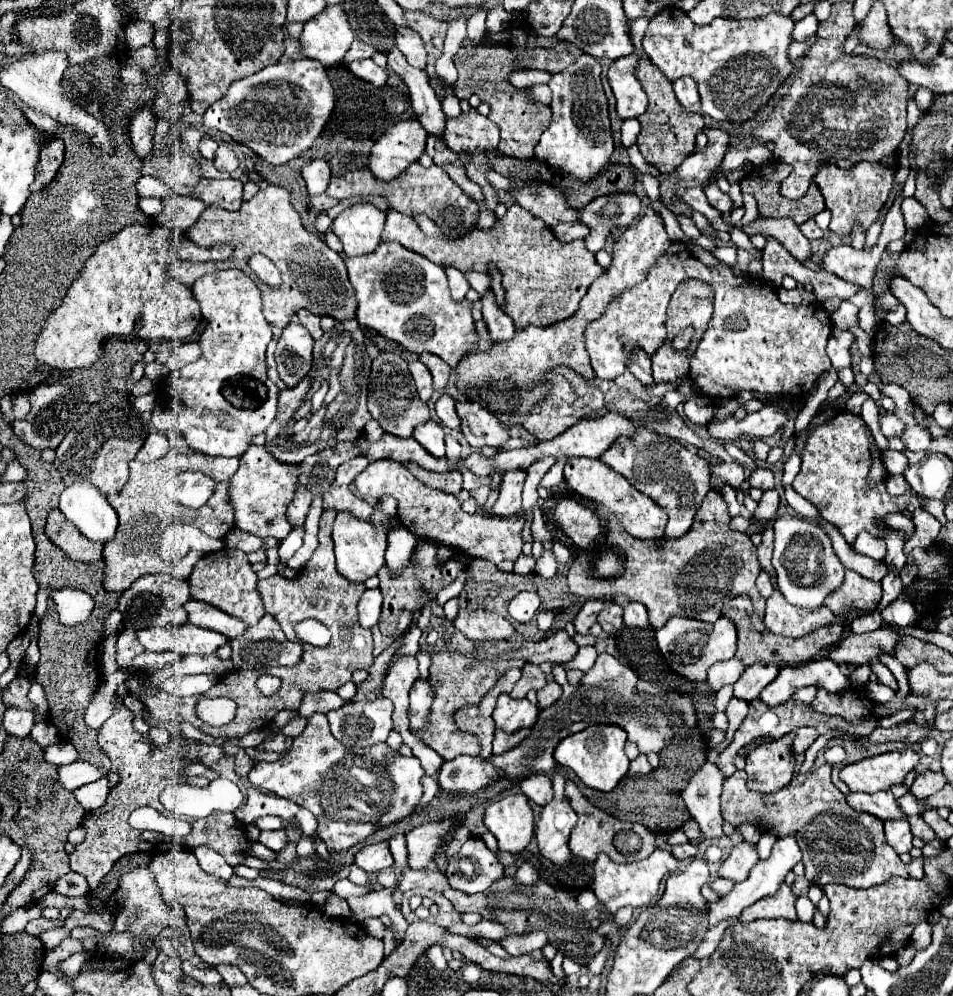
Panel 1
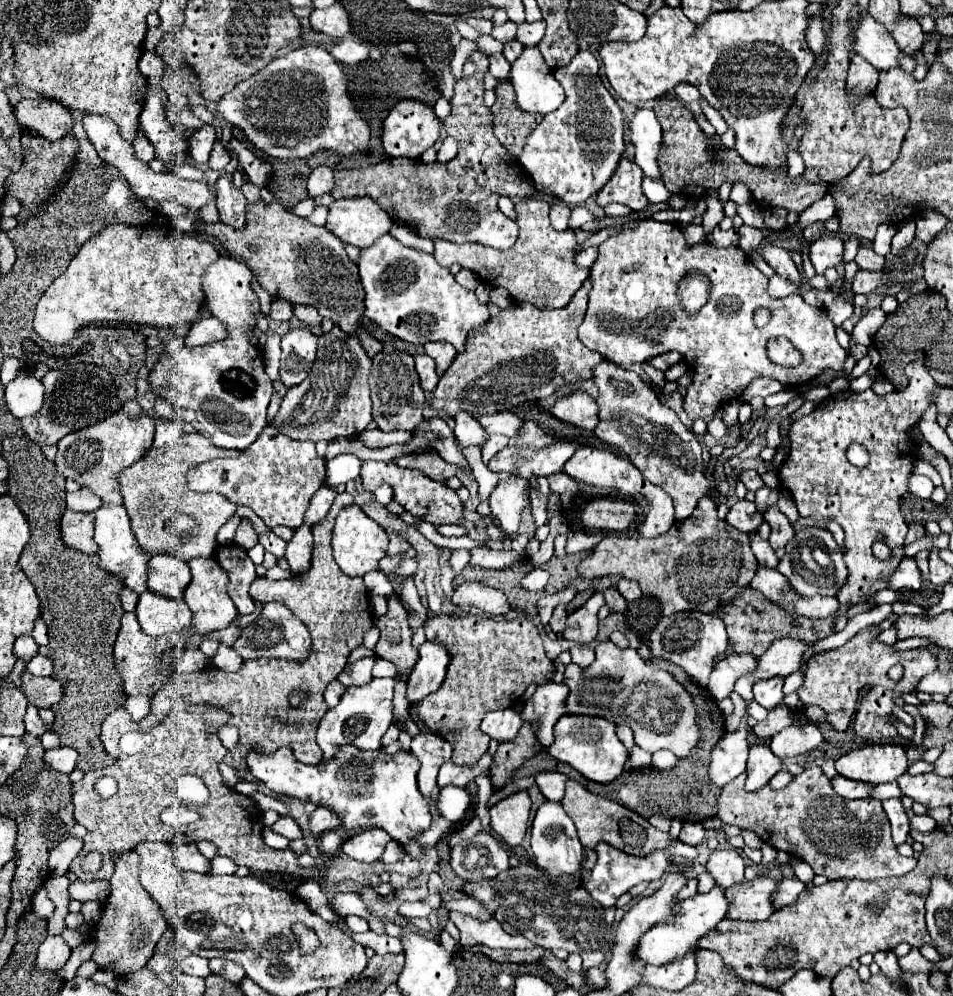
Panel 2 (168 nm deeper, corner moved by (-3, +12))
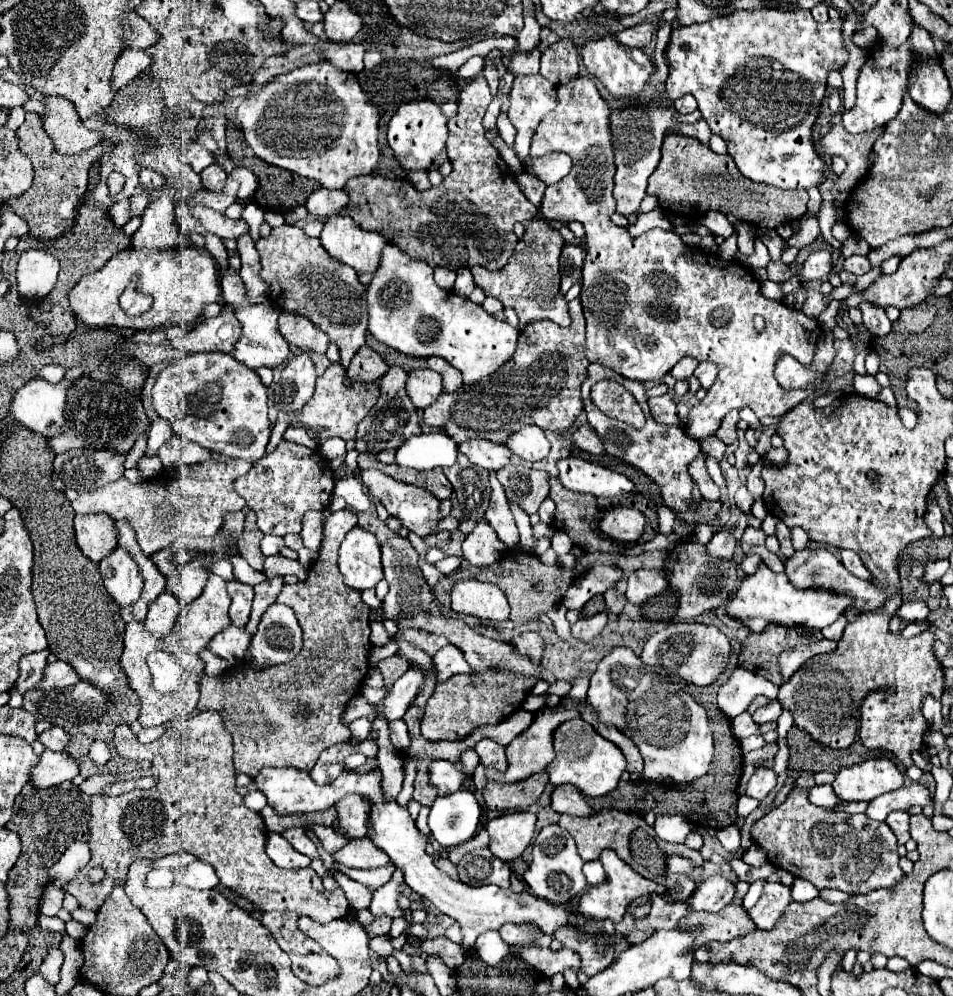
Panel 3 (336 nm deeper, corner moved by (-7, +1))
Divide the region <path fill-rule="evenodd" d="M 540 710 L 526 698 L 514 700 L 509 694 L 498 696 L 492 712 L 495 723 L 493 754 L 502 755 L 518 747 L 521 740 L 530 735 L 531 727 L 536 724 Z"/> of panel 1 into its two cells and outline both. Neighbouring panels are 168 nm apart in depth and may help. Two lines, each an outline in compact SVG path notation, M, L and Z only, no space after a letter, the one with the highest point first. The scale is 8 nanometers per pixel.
M502 694L498 696L496 707L492 712L495 730L515 734L524 728L531 728L536 724L540 710L526 698L514 700L509 694Z
M524 728L515 734L505 734L502 730L495 730L493 740L493 754L502 755L514 747L518 747L521 740L530 735L531 728Z

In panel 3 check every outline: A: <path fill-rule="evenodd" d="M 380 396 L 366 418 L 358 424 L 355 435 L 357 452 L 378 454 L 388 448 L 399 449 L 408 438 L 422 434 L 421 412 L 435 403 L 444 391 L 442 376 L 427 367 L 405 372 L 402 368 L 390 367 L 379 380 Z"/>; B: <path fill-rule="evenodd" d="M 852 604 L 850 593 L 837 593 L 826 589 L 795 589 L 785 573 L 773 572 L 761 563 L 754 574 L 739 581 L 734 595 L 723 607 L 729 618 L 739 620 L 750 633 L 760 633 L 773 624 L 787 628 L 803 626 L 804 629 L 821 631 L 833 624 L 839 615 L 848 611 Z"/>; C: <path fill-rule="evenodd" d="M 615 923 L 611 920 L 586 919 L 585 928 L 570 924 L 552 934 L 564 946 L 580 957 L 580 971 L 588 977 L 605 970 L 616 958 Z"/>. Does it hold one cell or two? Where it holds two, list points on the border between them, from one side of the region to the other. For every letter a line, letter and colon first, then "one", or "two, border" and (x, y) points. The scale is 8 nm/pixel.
A: two, border (408, 373), (405, 381), (406, 393), (412, 405), (420, 412)
B: one
C: one

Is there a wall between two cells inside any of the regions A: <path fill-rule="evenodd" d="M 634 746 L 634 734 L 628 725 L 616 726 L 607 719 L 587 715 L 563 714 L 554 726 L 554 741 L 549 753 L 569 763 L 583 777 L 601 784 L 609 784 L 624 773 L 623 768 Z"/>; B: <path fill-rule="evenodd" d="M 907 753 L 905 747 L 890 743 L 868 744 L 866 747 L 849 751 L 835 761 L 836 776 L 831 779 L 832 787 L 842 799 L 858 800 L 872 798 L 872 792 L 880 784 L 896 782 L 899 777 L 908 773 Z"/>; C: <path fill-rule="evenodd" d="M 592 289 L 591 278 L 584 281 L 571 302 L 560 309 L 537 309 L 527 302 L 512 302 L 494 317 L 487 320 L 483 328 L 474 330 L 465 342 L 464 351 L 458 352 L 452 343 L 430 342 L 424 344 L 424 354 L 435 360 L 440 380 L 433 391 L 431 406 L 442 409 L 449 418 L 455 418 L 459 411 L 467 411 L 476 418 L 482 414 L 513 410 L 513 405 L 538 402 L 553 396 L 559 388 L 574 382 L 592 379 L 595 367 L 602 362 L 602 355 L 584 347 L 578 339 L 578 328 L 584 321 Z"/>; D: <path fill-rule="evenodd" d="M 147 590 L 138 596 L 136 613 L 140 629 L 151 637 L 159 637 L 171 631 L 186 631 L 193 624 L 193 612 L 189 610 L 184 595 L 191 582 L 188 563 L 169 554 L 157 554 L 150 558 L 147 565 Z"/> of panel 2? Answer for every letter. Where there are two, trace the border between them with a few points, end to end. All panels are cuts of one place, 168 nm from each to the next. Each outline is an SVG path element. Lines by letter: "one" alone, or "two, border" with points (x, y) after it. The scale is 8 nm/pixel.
A: two, border (616, 726), (616, 736), (629, 752)
B: two, border (837, 774), (852, 778), (855, 781), (873, 782), (876, 785)
C: two, border (458, 352), (453, 357), (447, 370), (440, 376)
D: two, border (147, 590), (168, 598), (183, 598)

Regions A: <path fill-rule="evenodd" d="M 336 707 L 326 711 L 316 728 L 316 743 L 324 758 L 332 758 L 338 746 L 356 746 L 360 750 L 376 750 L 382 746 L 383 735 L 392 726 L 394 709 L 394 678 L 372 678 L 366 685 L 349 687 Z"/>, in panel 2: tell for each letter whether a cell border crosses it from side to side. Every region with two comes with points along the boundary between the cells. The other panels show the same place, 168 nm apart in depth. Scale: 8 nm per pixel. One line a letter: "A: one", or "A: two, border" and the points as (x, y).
A: one

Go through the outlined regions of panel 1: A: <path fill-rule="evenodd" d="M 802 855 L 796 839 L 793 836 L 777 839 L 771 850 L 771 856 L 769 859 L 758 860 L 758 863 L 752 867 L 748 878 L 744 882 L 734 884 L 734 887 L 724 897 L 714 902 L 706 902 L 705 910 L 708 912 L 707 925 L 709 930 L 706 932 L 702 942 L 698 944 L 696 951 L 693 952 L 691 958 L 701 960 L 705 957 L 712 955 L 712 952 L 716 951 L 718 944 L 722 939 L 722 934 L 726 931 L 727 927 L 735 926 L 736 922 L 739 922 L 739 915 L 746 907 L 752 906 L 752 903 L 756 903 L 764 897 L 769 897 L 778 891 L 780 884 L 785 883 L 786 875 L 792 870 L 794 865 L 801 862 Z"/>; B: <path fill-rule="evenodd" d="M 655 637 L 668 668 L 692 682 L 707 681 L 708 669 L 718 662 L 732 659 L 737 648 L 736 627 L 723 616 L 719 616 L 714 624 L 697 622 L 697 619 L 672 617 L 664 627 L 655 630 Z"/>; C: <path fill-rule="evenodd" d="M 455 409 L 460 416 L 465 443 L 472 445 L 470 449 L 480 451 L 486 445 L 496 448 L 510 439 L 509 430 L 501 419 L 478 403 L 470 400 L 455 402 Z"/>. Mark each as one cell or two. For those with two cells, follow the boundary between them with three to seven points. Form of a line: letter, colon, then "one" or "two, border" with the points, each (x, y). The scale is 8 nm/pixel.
A: two, border (738, 918), (734, 917), (727, 921), (721, 921), (709, 928)
B: one
C: one

